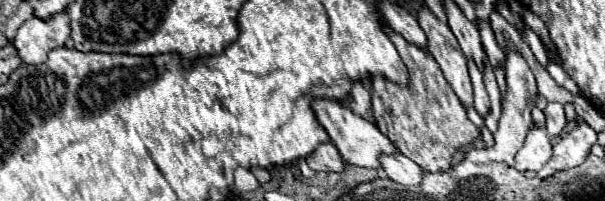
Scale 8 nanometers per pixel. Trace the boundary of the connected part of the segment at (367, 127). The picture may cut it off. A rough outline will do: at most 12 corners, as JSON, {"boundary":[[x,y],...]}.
{"boundary":[[333,99],[313,113],[345,163],[379,167],[391,141]]}

